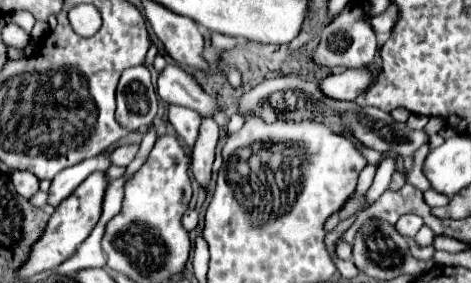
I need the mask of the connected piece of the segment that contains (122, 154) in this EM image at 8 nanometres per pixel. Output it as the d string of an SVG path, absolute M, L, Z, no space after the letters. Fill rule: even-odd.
M134 143L134 145L124 145L124 147L114 149L114 153L112 153L112 165L126 167L126 165L136 157L138 149L140 149L140 145L136 145L136 143Z

